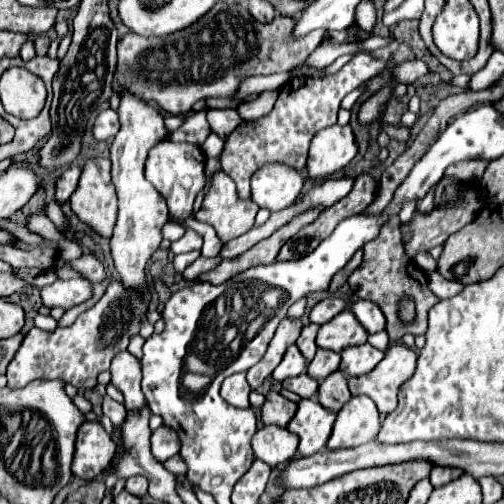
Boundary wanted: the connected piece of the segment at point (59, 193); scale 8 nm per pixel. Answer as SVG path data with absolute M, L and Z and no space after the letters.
M72 166L72 168L68 168L68 170L62 174L62 178L56 182L56 200L66 202L66 200L72 196L72 192L74 192L76 186L78 186L80 174L82 174L82 170L80 170L78 166Z

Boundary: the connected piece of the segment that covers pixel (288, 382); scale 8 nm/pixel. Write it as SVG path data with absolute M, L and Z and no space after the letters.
M302 372L300 376L294 376L294 378L286 378L282 382L282 386L286 390L296 392L300 398L314 398L318 392L318 380L310 378L306 372Z

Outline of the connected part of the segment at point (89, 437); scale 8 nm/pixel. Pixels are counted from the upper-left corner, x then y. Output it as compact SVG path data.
M84 422L76 436L72 472L78 478L94 478L110 466L114 454L116 444L104 426L100 422Z

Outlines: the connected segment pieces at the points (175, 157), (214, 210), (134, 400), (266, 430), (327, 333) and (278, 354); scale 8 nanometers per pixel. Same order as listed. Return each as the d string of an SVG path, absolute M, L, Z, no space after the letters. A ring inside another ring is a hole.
M164 140L150 150L148 180L164 196L168 210L170 210L170 218L174 222L182 222L192 216L194 198L196 198L198 190L204 186L204 166L206 166L206 156L204 156L202 148L196 144Z
M218 170L212 178L208 194L202 200L202 208L194 214L194 218L210 224L218 238L226 244L254 226L256 212L256 204L252 200L238 200L232 178Z
M128 350L118 352L110 366L112 384L124 394L126 408L136 410L146 404L146 398L140 390L140 362Z
M262 426L252 438L254 456L268 466L278 466L288 462L298 446L298 436L280 426Z
M350 310L340 312L330 322L322 324L316 336L318 348L342 352L342 348L364 344L368 338L368 332L362 328L362 324L356 320L356 316Z
M286 316L280 322L278 330L274 332L274 338L268 344L268 350L266 350L264 358L248 370L248 384L252 388L258 388L264 382L264 378L268 378L272 374L272 370L280 364L284 352L292 344L296 344L296 340L300 336L300 330L302 330L302 320L300 318L288 318Z

